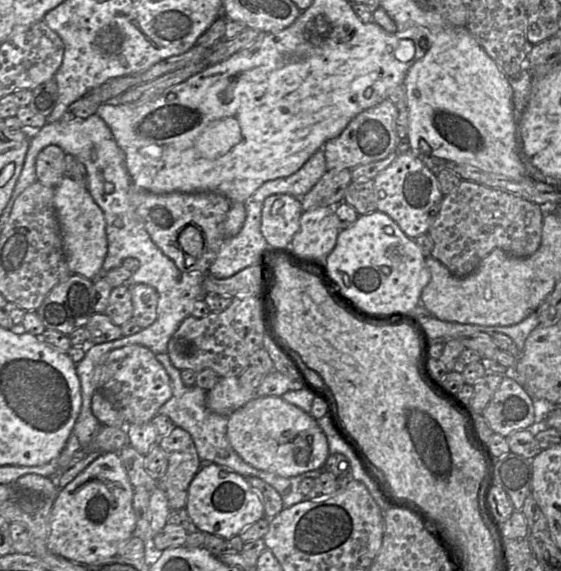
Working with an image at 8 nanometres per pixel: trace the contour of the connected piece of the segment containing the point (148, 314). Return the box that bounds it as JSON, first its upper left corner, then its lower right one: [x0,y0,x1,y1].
[128,283,158,329]

